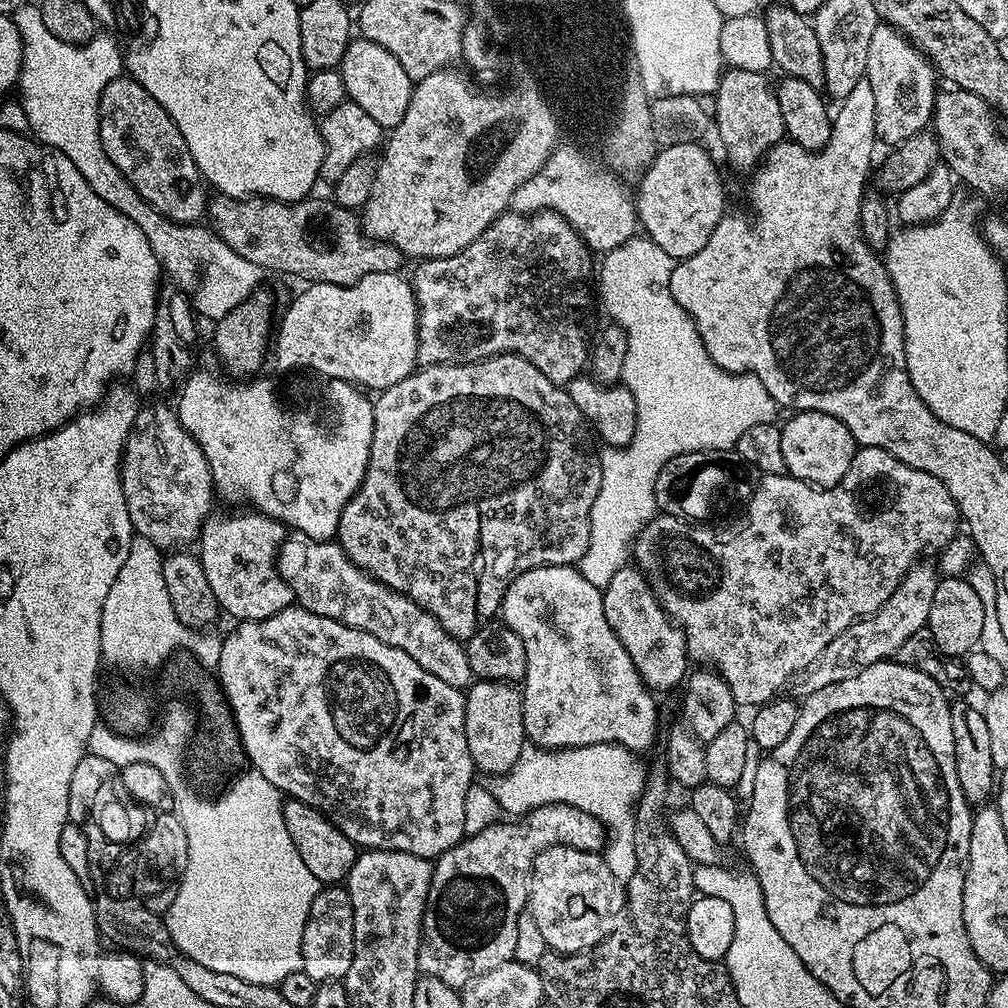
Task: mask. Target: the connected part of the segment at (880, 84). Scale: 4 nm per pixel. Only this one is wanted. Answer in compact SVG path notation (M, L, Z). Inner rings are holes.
M877 23L874 30L874 38L870 42L870 54L866 58L868 67L867 79L870 87L874 89L874 122L876 123L876 135L881 141L884 140L888 146L899 146L906 138L925 131L931 125L932 111L936 105L936 94L938 91L938 73L932 66L932 61L919 52L916 47L890 24Z

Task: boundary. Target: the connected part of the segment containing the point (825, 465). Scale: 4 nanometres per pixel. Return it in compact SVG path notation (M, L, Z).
M797 411L789 416L792 417L780 428L787 475L816 488L832 488L842 482L842 478L846 478L846 470L850 470L850 462L854 462L858 447L850 430L846 430L846 426L838 422L838 418L825 412Z

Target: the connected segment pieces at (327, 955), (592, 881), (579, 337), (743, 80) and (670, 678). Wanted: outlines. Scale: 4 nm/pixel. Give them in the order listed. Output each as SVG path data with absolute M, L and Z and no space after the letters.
M327 885L314 898L307 924L303 928L303 971L316 983L341 981L353 962L354 924L353 903L347 887Z
M554 845L544 848L532 859L532 879L528 882L527 912L538 922L542 938L546 938L549 949L554 952L571 954L586 952L600 944L616 929L618 921L626 908L626 888L614 874L600 852L574 850L570 846Z
M511 210L504 212L492 223L482 235L479 236L474 242L470 242L470 246L466 246L458 254L447 256L446 258L438 258L437 260L426 260L415 265L416 273L410 276L410 283L412 285L412 292L416 295L416 308L419 310L418 314L418 354L416 355L417 361L421 365L427 366L429 364L469 364L475 360L485 360L487 356L501 356L503 352L513 352L515 356L526 358L526 362L530 362L534 366L538 366L538 370L542 370L542 374L546 374L546 378L550 378L550 382L566 386L575 376L581 375L585 371L586 365L590 360L590 336L588 340L588 311L592 308L592 300L594 304L594 253L583 238L572 229L570 222L566 222L566 218L562 218L556 212L549 212L547 210L542 212L513 212Z
M728 68L716 87L716 112L714 111L714 132L724 143L724 152L736 168L752 170L761 163L763 157L774 145L785 139L777 89L768 81L763 72Z
M625 566L610 578L602 591L606 622L610 622L610 630L614 630L618 642L626 646L626 654L630 654L630 662L634 662L642 682L654 694L668 692L671 688L679 689L690 672L688 644L679 624L667 616L652 592L648 577L639 567Z

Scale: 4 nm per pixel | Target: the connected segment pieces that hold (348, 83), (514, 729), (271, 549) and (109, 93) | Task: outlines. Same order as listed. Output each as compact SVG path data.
M353 38L348 44L346 54L342 58L338 71L348 91L347 99L353 104L362 106L374 122L382 130L391 130L406 118L406 110L410 106L410 98L414 87L413 80L402 70L398 58L386 50L386 46L378 46L378 42L370 42L363 38Z
M481 680L467 689L464 697L464 709L466 710L466 742L470 746L472 761L476 763L481 773L499 774L509 772L518 762L522 754L526 737L524 734L524 698L521 689L515 683L506 680Z
M255 510L232 511L236 512L209 515L200 529L198 541L200 565L206 570L210 590L214 590L214 598L218 598L221 613L239 622L270 618L293 607L290 586L276 568L276 556L286 535L286 525Z
M122 74L110 82L99 99L99 137L102 148L120 173L134 186L144 201L150 202L163 216L170 217L176 224L199 223L207 213L208 194L205 194L200 171L193 155L190 154L182 132L174 125L173 119L166 114L158 100L132 77Z

